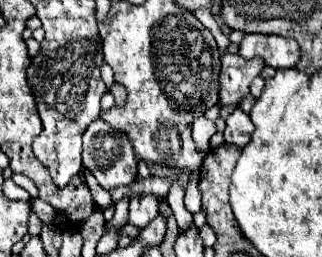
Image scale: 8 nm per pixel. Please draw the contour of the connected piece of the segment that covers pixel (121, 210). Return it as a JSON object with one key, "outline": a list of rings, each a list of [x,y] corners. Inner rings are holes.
{"outline":[[[124,197],[115,204],[115,212],[113,218],[106,223],[105,233],[109,232],[113,228],[119,228],[127,222],[129,198]]]}

